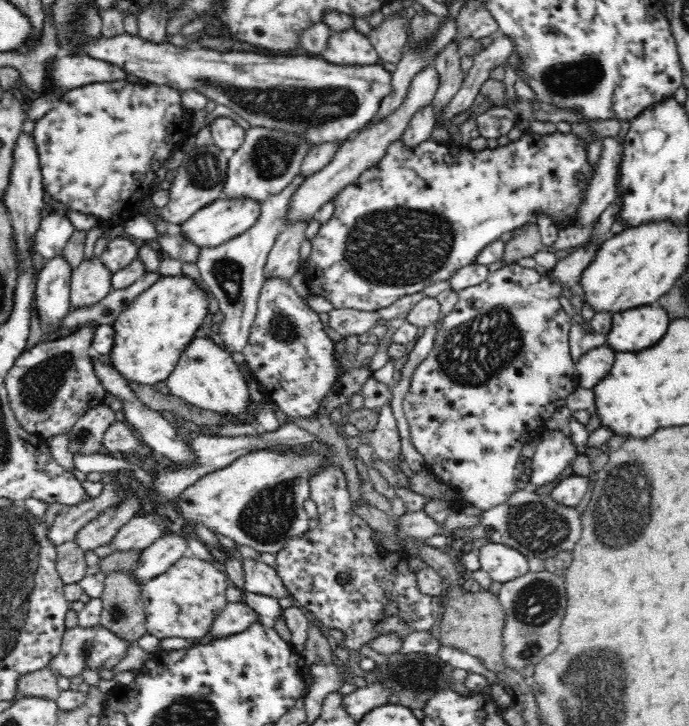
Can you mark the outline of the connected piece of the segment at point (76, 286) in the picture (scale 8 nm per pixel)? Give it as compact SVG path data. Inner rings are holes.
M96 256L84 259L73 268L69 299L72 309L82 308L102 300L111 291L112 273Z

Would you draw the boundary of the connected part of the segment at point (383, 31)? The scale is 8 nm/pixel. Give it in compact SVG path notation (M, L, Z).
M402 17L393 19L384 18L380 28L371 31L368 35L369 42L376 50L381 63L398 64L404 57L404 45L407 42L406 27L407 19Z

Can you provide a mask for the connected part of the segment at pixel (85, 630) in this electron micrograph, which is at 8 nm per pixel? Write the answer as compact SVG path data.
M78 624L67 628L63 634L60 653L48 664L49 669L56 678L76 678L85 670L94 672L100 669L114 671L127 654L130 646L126 640L118 638L113 632L99 624L93 627L82 627Z

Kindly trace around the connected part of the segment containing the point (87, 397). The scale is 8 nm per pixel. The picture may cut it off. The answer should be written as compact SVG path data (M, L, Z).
M81 328L80 330L56 339L54 341L39 342L24 352L15 360L13 367L10 368L5 376L5 387L9 403L16 420L22 428L34 436L42 436L45 439L54 438L68 434L77 420L80 420L90 408L103 404L105 388L94 374L91 360L91 340L96 328Z

